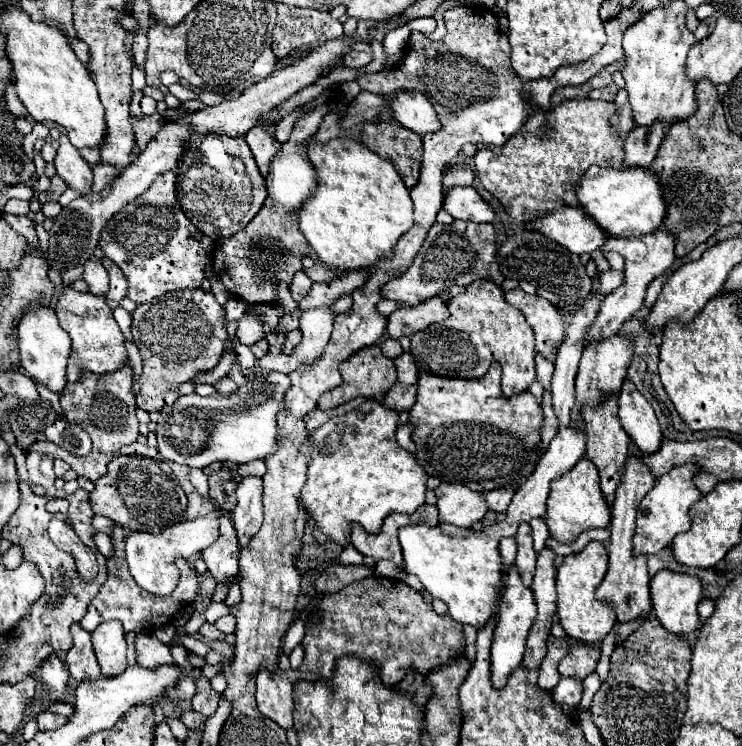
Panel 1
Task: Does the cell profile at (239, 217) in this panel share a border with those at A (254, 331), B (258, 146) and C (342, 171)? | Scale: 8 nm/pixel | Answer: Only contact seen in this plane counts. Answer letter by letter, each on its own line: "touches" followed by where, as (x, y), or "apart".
A: apart
B: touches (253, 157)
C: apart

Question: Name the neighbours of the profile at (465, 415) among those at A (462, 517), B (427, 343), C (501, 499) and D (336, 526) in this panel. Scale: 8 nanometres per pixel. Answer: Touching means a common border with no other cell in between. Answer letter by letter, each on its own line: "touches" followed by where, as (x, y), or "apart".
A: touches (464, 486)
B: touches (478, 377)
C: touches (502, 487)
D: touches (421, 465)

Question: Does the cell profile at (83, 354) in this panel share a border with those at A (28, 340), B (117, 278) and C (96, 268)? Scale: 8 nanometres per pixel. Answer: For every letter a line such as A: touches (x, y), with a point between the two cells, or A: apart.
A: touches (69, 337)
B: touches (107, 304)
C: touches (95, 294)

